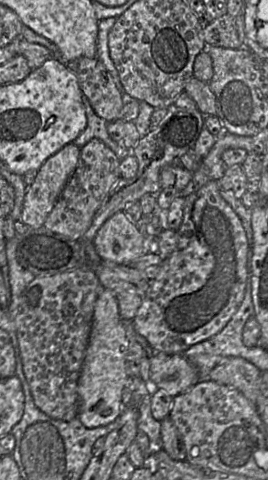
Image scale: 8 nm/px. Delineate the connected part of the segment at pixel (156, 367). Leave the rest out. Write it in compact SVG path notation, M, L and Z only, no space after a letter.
M155 352L150 358L150 383L175 397L199 382L197 369L184 354Z

